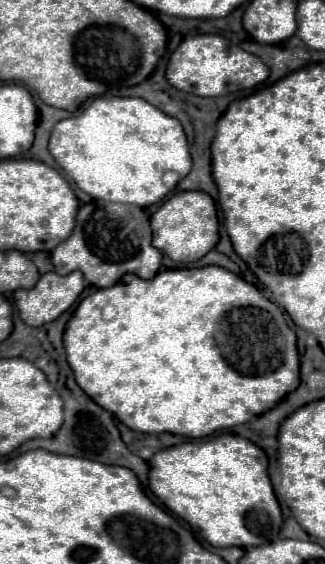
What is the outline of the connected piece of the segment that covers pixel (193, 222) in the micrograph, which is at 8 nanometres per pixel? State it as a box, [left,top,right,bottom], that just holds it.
[151,191,219,263]

